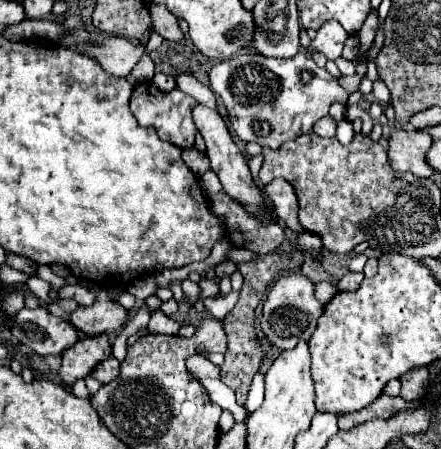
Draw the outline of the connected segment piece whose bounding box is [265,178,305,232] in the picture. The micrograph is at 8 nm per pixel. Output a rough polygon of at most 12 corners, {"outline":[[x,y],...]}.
{"outline":[[283,178],[265,186],[277,218],[295,232],[305,232],[297,216],[295,190]]}

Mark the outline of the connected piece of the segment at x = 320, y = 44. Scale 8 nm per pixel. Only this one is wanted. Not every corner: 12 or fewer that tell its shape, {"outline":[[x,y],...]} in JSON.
{"outline":[[337,20],[317,30],[311,48],[337,60],[349,34]]}

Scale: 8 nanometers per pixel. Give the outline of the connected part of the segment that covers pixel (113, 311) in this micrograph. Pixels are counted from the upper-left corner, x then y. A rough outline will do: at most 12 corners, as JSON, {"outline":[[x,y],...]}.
{"outline":[[97,292],[93,306],[79,306],[69,322],[89,336],[121,332],[129,310]]}

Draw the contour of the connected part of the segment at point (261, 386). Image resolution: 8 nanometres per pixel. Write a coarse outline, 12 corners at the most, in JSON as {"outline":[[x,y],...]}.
{"outline":[[257,372],[245,408],[255,412],[265,396],[265,372]]}

